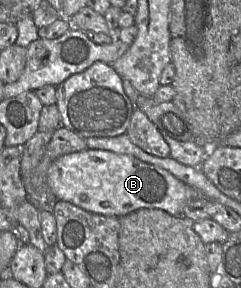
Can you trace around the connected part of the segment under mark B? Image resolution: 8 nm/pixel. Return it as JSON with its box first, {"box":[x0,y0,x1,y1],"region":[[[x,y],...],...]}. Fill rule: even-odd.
{"box":[47,148,204,217],"region":[[[90,148],[53,161],[47,172],[47,183],[58,200],[70,202],[89,212],[116,217],[144,208],[185,217],[185,205],[196,197],[204,197],[165,169],[131,155]]]}

